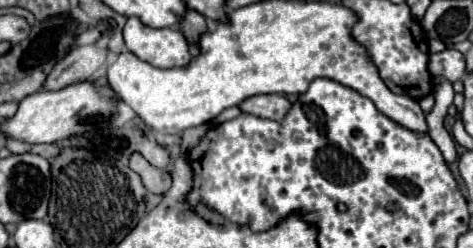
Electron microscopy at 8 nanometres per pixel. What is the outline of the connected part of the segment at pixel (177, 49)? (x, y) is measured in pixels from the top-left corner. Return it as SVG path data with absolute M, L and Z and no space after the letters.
M131 16L123 28L123 40L127 50L151 66L185 66L191 60L187 40L177 28L151 28Z

